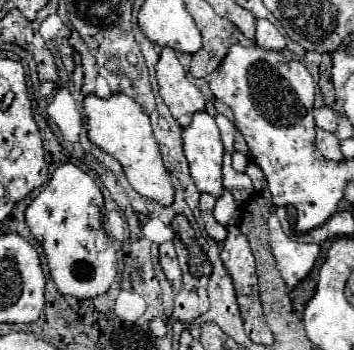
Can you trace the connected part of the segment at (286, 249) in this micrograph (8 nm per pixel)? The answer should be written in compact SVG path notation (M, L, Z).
M271 208L271 216L267 220L269 228L269 244L273 250L273 256L277 260L281 278L289 288L295 288L313 268L317 256L319 256L319 246L317 244L299 244L291 240L283 230L281 224L275 216L275 208Z

